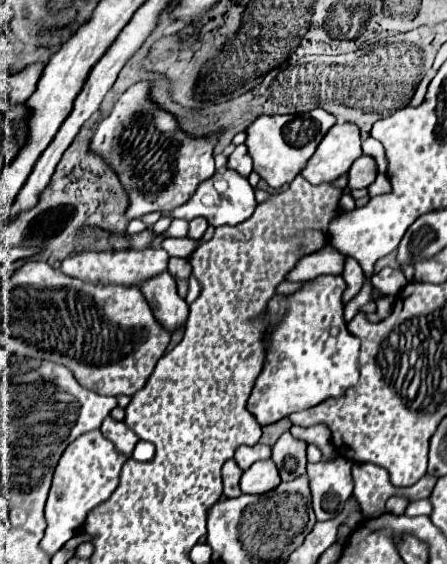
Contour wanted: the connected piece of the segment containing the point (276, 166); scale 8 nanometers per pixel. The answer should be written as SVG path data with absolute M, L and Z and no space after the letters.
M312 109L300 115L260 115L248 129L246 141L250 157L254 159L254 171L272 187L280 189L294 181L296 175L306 167L308 159L314 155L320 139L328 133L328 127L336 123L334 115L324 109Z

